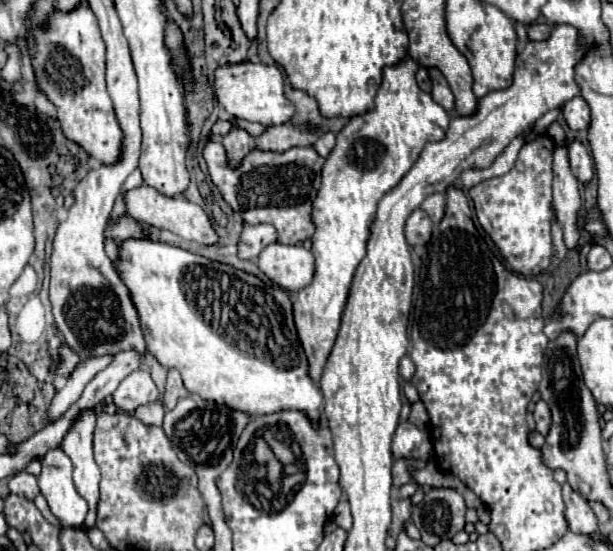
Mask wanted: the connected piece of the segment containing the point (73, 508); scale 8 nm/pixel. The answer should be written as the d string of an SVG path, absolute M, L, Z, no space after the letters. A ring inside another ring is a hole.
M53 449L53 451L45 453L45 457L41 459L41 465L43 465L43 469L41 469L41 475L39 475L37 481L39 481L41 493L45 495L45 499L49 503L51 513L59 519L61 527L65 527L65 529L77 529L77 527L81 527L81 523L85 519L87 503L85 503L85 499L81 499L81 495L77 493L77 489L73 485L69 457L61 449Z

